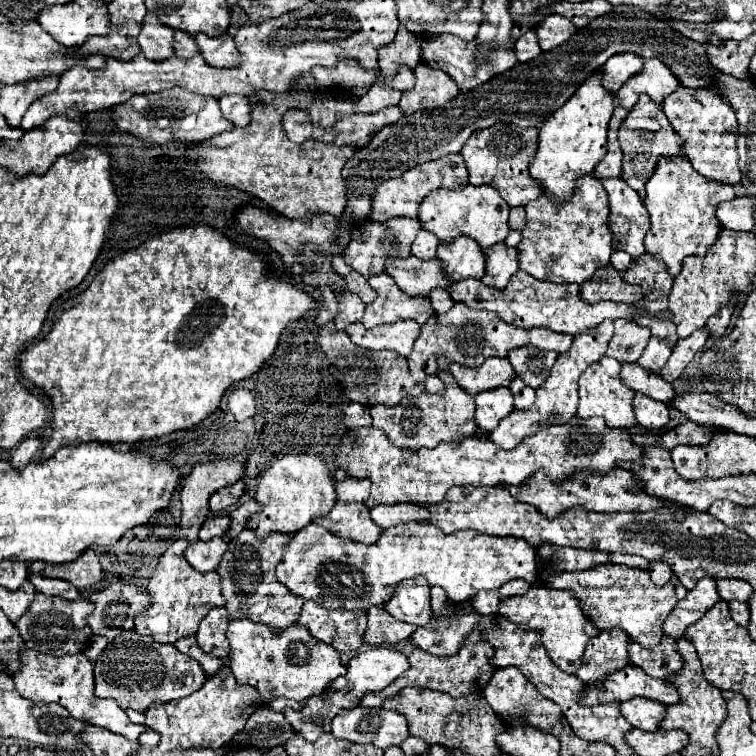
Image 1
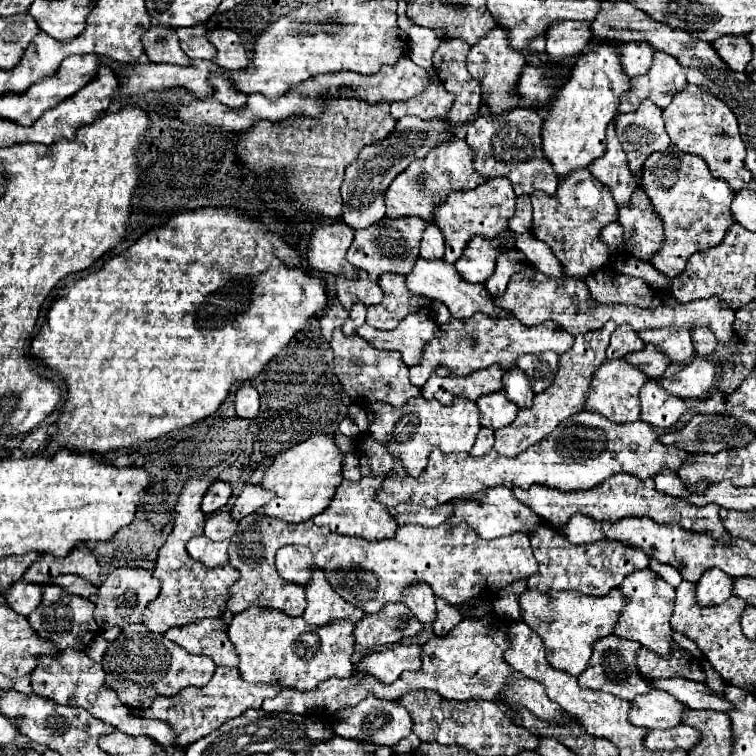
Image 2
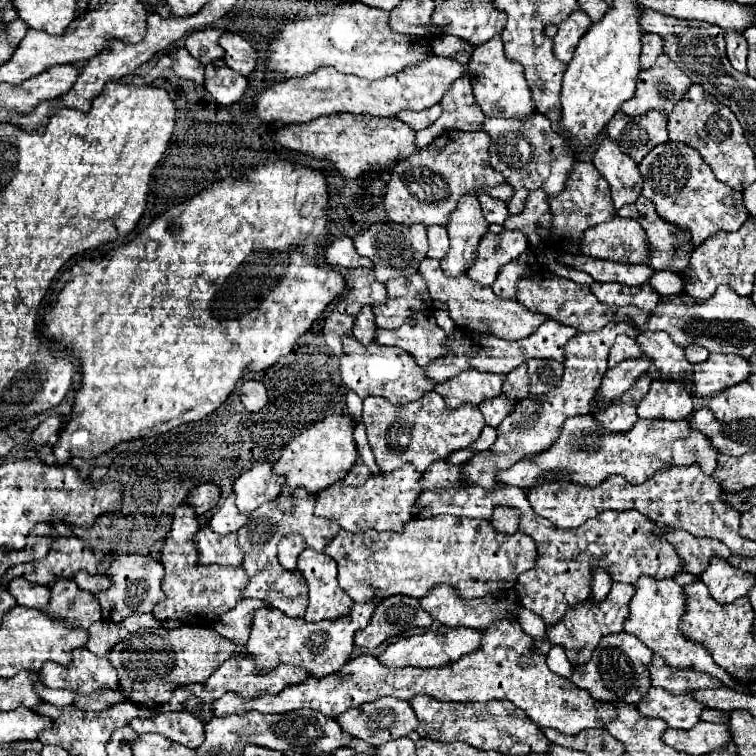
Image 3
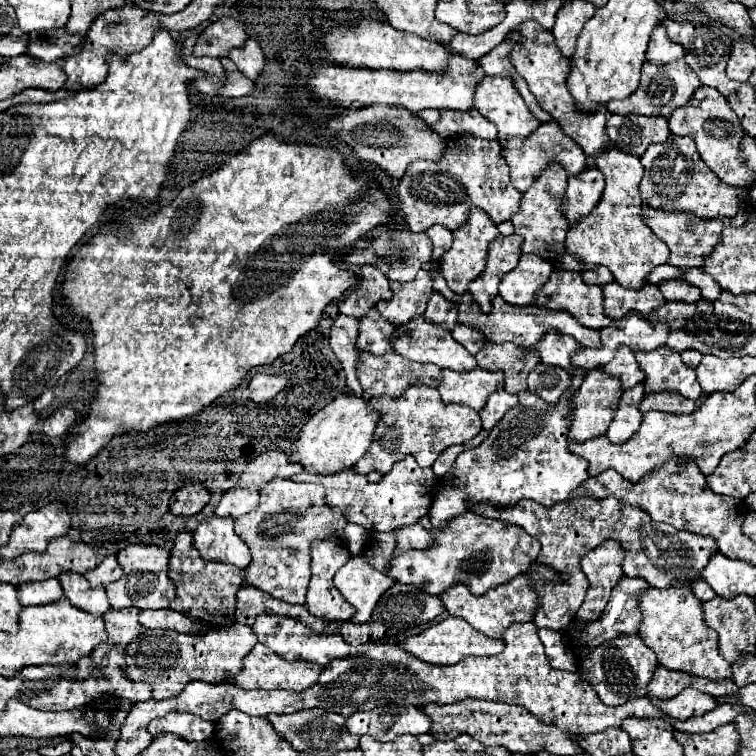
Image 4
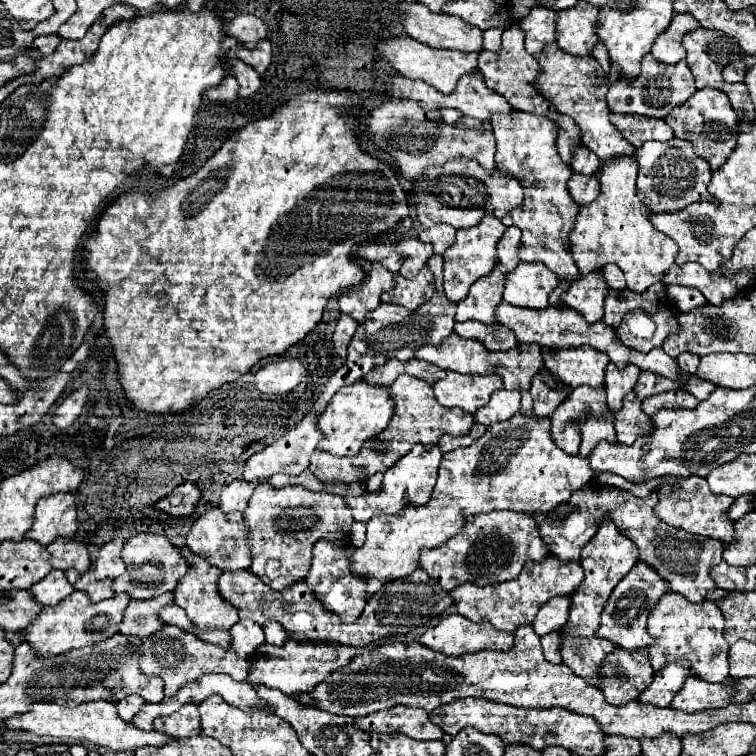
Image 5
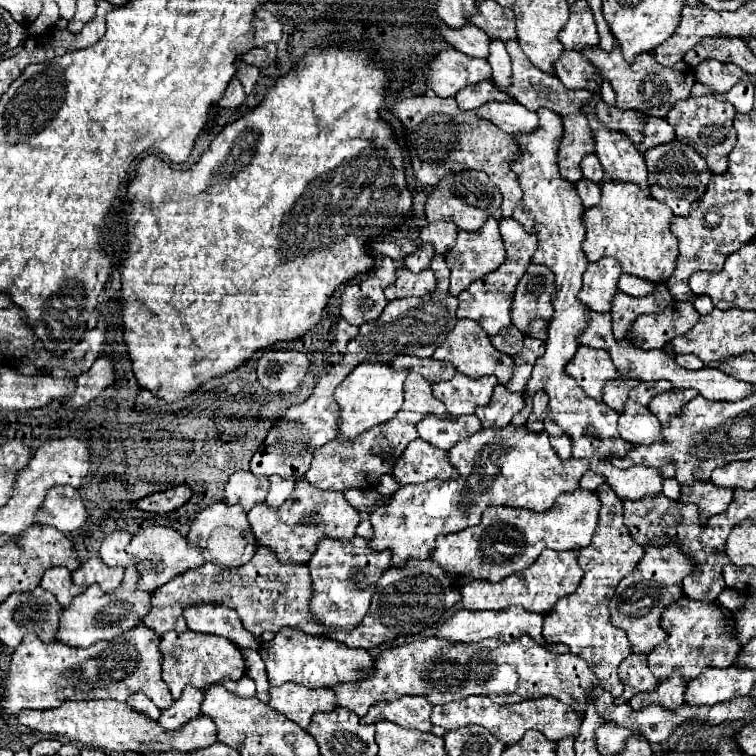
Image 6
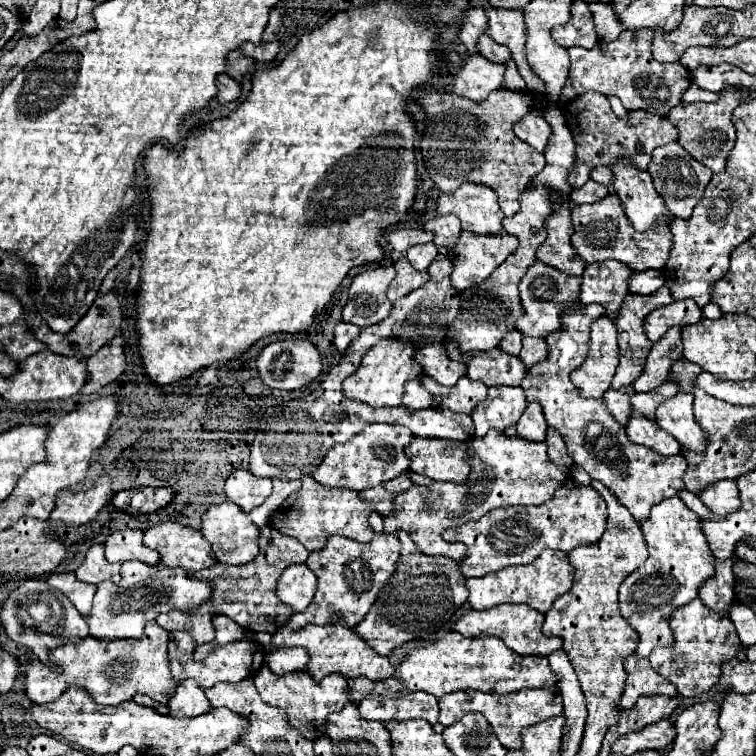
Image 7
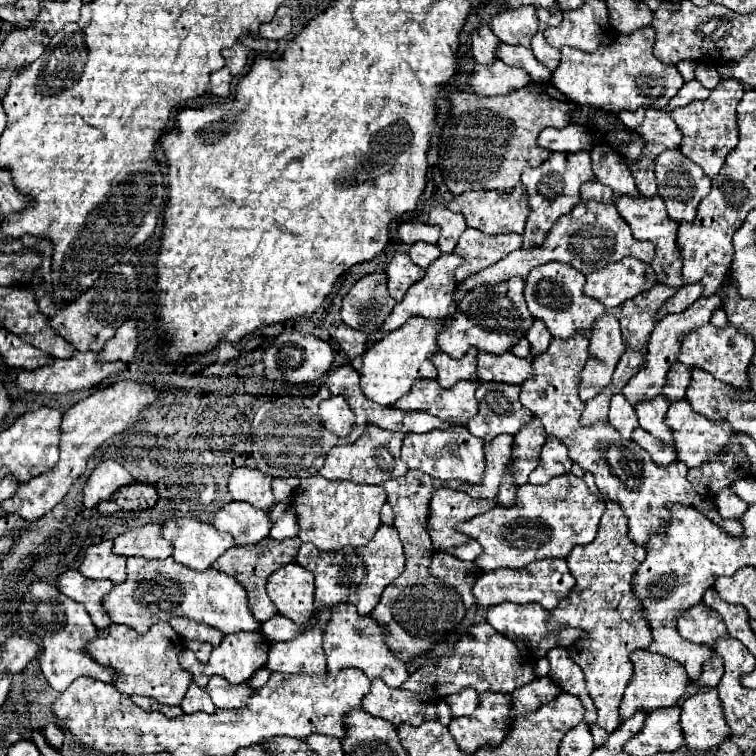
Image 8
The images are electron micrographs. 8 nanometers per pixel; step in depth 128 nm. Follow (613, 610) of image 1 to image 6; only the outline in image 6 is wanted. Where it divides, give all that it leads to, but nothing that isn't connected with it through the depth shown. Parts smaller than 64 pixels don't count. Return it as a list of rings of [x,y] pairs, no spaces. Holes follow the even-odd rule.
[[[682,596],[676,602],[672,602],[666,608],[666,612],[662,612],[660,622],[662,628],[668,632],[668,638],[664,640],[664,644],[656,646],[648,654],[648,668],[658,680],[666,680],[674,668],[682,672],[684,680],[698,678],[708,666],[728,668],[728,664],[734,662],[740,650],[734,632],[732,612],[726,610],[720,602],[698,602]]]

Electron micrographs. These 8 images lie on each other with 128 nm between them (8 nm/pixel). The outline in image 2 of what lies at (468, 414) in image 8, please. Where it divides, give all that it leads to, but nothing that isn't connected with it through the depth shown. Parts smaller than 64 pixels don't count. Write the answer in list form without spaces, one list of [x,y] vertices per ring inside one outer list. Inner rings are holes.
[[[490,366],[478,370],[470,376],[446,376],[440,378],[436,374],[422,386],[422,396],[438,400],[440,404],[452,404],[456,396],[464,396],[468,400],[478,400],[484,394],[498,392],[502,388],[502,376],[506,370],[502,366]]]

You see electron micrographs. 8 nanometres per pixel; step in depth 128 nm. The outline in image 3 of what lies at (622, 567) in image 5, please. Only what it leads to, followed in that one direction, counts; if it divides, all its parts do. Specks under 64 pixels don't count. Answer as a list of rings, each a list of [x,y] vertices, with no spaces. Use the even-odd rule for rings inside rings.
[[[600,568],[594,572],[592,576],[592,596],[590,600],[596,600],[596,602],[602,602],[606,598],[606,594],[610,592],[610,586],[612,586],[612,580],[608,576],[608,572],[602,572]]]

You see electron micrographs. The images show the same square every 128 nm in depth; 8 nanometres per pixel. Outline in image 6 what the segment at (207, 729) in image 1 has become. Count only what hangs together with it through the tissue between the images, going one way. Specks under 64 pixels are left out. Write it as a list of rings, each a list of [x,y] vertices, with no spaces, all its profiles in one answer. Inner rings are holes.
[[[282,628],[272,642],[260,642],[258,652],[266,664],[272,686],[296,682],[308,688],[334,688],[340,682],[364,680],[366,674],[362,670],[370,670],[374,666],[374,658],[368,654],[368,650],[354,650],[332,638],[310,636],[294,628]]]

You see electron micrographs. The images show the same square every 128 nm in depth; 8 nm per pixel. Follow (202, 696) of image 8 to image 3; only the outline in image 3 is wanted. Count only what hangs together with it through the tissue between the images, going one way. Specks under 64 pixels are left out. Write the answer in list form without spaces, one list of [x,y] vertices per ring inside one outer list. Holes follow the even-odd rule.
[[[164,712],[150,718],[136,718],[130,720],[128,726],[132,726],[136,734],[162,734],[186,748],[198,748],[204,742],[204,724],[190,712]]]

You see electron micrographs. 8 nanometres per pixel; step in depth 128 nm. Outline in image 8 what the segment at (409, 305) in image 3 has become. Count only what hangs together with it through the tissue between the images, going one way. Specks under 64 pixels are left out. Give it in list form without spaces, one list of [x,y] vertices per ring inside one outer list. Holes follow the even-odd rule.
[[[396,254],[386,268],[388,274],[388,292],[390,296],[400,302],[408,288],[424,278],[424,270],[416,266],[408,254]]]

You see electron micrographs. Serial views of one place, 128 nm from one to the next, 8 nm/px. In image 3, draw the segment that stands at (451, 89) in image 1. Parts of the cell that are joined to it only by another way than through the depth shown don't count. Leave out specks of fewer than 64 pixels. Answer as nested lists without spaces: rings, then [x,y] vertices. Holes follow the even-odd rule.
[[[440,104],[432,106],[432,108],[424,108],[420,112],[400,112],[398,120],[402,120],[404,124],[408,124],[412,130],[424,130],[428,128],[436,118],[440,118]]]

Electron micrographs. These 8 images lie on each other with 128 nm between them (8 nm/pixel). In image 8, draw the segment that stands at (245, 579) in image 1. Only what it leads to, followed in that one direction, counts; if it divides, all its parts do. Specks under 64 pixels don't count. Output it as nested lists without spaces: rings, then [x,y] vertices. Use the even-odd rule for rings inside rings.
[[[320,474],[300,480],[300,486],[290,496],[290,508],[296,512],[298,538],[302,542],[312,542],[324,552],[340,550],[344,546],[364,546],[372,540],[380,528],[380,508],[386,502],[386,492],[382,486],[350,484],[324,480]]]

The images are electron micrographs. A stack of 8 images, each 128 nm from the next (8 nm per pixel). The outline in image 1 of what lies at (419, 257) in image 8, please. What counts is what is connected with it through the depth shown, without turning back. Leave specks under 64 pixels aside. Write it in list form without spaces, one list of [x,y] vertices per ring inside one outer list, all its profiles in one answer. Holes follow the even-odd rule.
[[[392,218],[386,222],[356,224],[352,228],[352,240],[344,252],[346,264],[352,270],[360,272],[364,278],[380,274],[384,272],[386,258],[408,258],[410,256],[410,244],[414,242],[418,232],[420,232],[420,222],[416,218]]]

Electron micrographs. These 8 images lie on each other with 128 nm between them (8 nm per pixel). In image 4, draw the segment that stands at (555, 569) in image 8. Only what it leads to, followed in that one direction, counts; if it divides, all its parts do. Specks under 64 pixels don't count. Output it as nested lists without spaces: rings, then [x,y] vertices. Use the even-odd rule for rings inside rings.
[[[536,566],[530,572],[526,572],[522,576],[516,576],[516,580],[510,580],[508,584],[502,584],[498,588],[492,588],[484,596],[472,596],[464,584],[456,584],[456,586],[448,588],[446,592],[442,592],[440,600],[442,600],[442,604],[444,604],[444,608],[448,610],[450,616],[464,618],[470,626],[474,626],[476,630],[480,630],[482,634],[486,634],[490,638],[500,638],[502,632],[510,624],[514,624],[514,622],[530,622],[534,618],[536,606],[538,606],[538,596],[534,592],[534,584],[544,582],[548,578],[552,580],[552,576],[556,576],[556,574],[550,568]]]

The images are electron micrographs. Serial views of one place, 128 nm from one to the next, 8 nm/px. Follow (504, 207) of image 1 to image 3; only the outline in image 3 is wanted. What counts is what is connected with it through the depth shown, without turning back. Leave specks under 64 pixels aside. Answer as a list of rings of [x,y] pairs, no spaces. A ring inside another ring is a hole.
[[[500,184],[500,188],[490,188],[487,193],[492,197],[498,197],[501,201],[508,204],[514,194],[514,189],[510,184]],[[470,191],[460,198],[460,204],[448,218],[446,230],[450,236],[450,250],[440,260],[440,266],[448,278],[458,278],[472,266],[476,246],[488,232],[488,222],[482,216],[477,191]]]

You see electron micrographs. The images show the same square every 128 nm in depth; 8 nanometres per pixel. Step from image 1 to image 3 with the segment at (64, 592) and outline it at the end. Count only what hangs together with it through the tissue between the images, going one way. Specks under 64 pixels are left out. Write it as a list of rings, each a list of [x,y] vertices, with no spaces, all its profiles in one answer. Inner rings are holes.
[[[76,572],[76,576],[72,576],[72,580],[80,586],[80,590],[86,590],[86,592],[92,592],[92,594],[108,588],[108,584],[110,584],[108,576],[98,576],[98,574],[90,576],[88,572]]]

